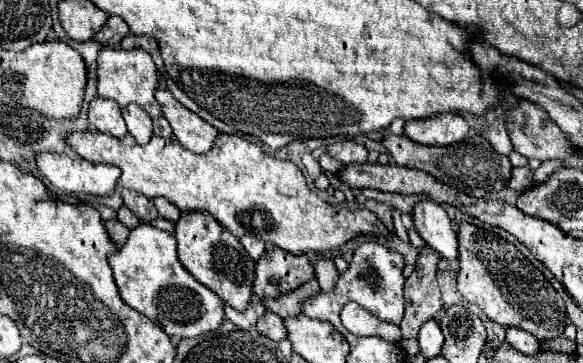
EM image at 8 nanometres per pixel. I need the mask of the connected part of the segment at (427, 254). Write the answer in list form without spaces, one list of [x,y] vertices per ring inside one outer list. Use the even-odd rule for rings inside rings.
[[[424,246],[418,252],[416,268],[404,284],[406,316],[400,322],[404,338],[416,338],[420,326],[428,320],[434,320],[434,314],[442,310],[440,288],[436,282],[436,270],[440,260],[440,252],[430,246]]]

